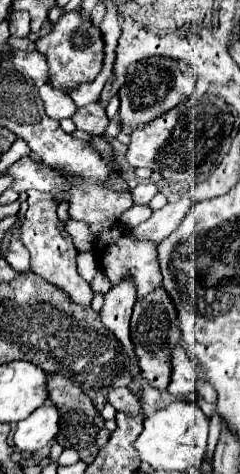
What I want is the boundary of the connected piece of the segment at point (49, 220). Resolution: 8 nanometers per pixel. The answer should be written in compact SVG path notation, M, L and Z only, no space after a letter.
M36 190L28 192L28 212L26 212L26 222L20 228L20 240L30 252L34 274L38 274L44 280L52 282L54 286L62 288L74 302L90 304L92 288L76 272L78 250L72 242L72 236L64 230L64 224L60 222L58 214L56 214L56 198L52 194L42 194L42 192L36 192Z

